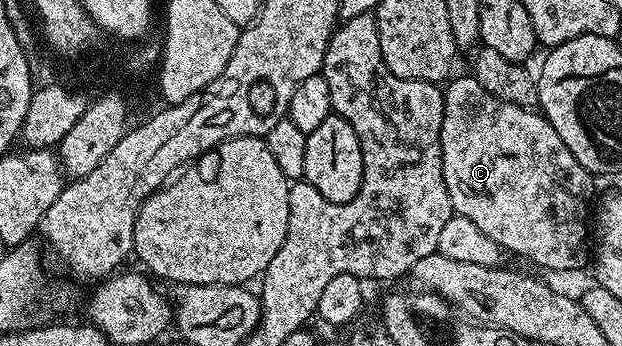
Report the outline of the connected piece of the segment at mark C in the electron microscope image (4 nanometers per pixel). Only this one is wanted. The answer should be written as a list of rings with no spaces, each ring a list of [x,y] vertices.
[[[471,76],[456,78],[454,77],[443,90],[445,103],[443,104],[443,128],[441,129],[443,180],[447,184],[447,192],[451,196],[454,211],[467,216],[467,220],[473,221],[485,235],[491,236],[491,240],[495,240],[495,244],[499,244],[502,251],[509,253],[510,250],[511,253],[519,254],[527,261],[542,266],[545,270],[577,270],[585,261],[588,263],[591,258],[591,200],[589,204],[589,193],[593,190],[594,182],[589,171],[583,168],[583,164],[579,164],[579,160],[575,160],[575,156],[571,156],[567,144],[563,144],[563,140],[559,140],[559,132],[555,132],[555,128],[546,120],[544,114],[528,106],[507,104],[503,100],[491,96]]]

